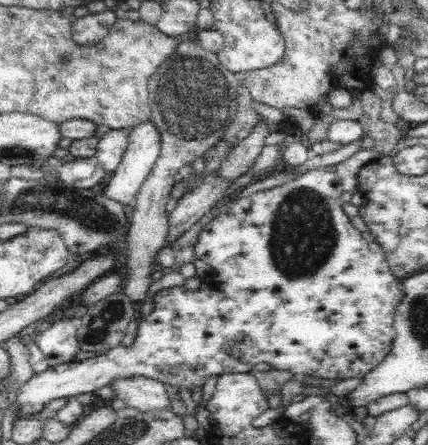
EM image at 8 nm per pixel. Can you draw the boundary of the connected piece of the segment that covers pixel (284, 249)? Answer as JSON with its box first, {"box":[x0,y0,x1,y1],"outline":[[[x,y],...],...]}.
{"box":[16,167,404,414],"outline":[[[320,167],[303,173],[301,176],[291,180],[291,182],[281,184],[281,186],[275,186],[275,188],[245,196],[236,204],[231,205],[226,211],[221,211],[219,215],[203,227],[194,248],[196,258],[209,264],[210,269],[213,270],[211,284],[201,282],[199,288],[195,290],[187,289],[181,285],[165,288],[157,292],[154,296],[155,307],[153,310],[145,316],[139,312],[137,317],[135,317],[137,321],[136,334],[130,345],[125,346],[125,344],[119,343],[117,346],[95,354],[91,358],[63,362],[57,364],[57,366],[49,365],[44,371],[35,373],[23,384],[17,393],[16,404],[21,407],[20,414],[41,412],[43,406],[49,400],[53,400],[53,398],[69,398],[69,396],[77,396],[77,394],[85,394],[85,392],[94,393],[103,388],[103,386],[110,386],[117,379],[129,377],[152,378],[165,384],[172,384],[178,388],[187,388],[193,392],[195,387],[202,387],[205,381],[213,375],[253,372],[253,367],[261,362],[271,364],[272,368],[278,371],[289,370],[294,375],[302,376],[308,374],[308,376],[314,376],[318,379],[331,380],[339,378],[340,380],[341,378],[351,378],[351,376],[365,376],[369,370],[373,370],[374,366],[383,362],[383,359],[388,356],[391,350],[395,336],[393,328],[394,313],[404,295],[400,289],[401,279],[392,273],[388,260],[381,252],[380,246],[367,242],[362,237],[362,233],[355,228],[348,214],[343,210],[342,205],[344,202],[341,200],[343,193],[344,187],[333,167]]]}

